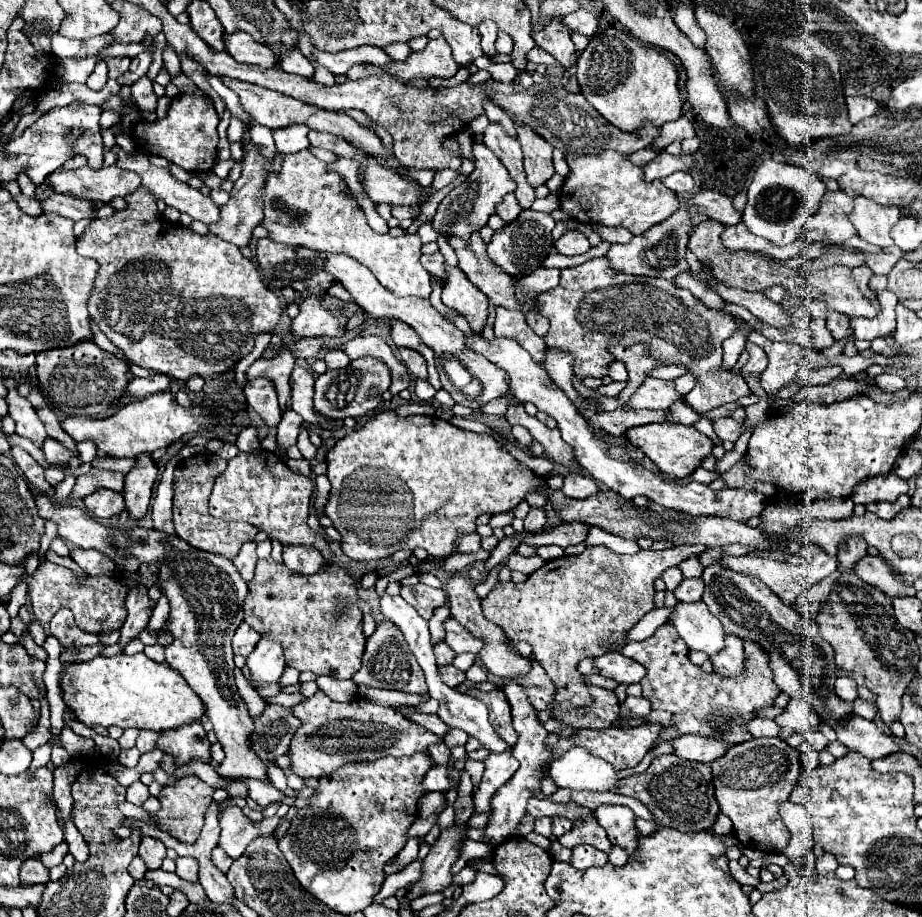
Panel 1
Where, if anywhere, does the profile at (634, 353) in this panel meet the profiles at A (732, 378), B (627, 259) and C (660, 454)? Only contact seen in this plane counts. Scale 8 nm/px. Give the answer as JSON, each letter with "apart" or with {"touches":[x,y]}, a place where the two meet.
{"A":{"touches":[632,344]},"B":"apart","C":"apart"}

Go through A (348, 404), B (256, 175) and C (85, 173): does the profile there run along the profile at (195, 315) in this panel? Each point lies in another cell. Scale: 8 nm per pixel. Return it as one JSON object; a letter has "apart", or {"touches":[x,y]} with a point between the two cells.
{"A":"apart","B":{"touches":[223,239]},"C":{"touches":[133,192]}}

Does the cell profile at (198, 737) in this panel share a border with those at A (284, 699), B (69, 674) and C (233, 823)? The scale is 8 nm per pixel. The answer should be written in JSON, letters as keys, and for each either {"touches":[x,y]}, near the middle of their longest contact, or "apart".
{"A":"apart","B":{"touches":[178,726]},"C":"apart"}

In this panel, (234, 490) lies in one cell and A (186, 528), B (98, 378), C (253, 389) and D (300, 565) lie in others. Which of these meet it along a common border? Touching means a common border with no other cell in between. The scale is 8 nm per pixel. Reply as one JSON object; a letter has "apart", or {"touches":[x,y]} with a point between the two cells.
{"A":{"touches":[222,518]},"B":"apart","C":{"touches":[269,451]},"D":{"touches":[309,546]}}

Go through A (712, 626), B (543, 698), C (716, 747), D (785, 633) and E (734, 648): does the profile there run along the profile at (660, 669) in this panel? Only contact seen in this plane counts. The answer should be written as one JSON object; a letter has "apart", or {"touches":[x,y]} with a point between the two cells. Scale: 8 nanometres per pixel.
{"A":{"touches":[679,635]},"B":"apart","C":{"touches":[704,737]},"D":{"touches":[768,661]},"E":{"touches":[744,665]}}

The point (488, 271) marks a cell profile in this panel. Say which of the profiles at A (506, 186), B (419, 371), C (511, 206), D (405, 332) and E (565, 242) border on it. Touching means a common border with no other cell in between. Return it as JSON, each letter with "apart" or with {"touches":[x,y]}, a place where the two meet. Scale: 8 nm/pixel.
{"A":{"touches":[462,238]},"B":"apart","C":"apart","D":"apart","E":"apart"}

